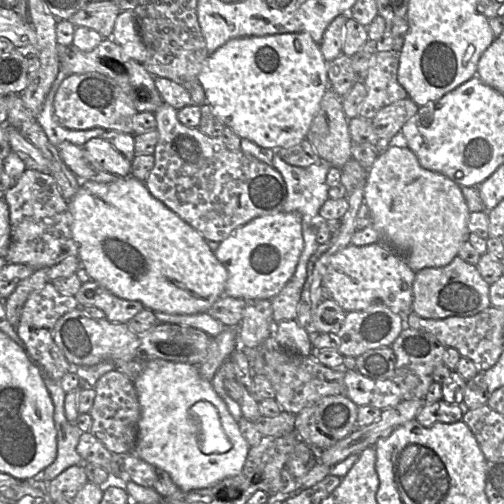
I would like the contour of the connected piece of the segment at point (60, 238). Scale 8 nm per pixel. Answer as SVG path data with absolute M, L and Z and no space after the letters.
M26 170L5 194L9 206L11 242L4 259L33 269L50 268L67 257L78 257L78 247L71 234L71 214L52 175Z

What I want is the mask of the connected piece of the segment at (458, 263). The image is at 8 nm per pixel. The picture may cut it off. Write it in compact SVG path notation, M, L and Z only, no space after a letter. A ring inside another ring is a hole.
M457 256L444 267L424 268L415 273L411 312L421 318L470 317L488 307L490 307L489 285L482 278L476 266Z

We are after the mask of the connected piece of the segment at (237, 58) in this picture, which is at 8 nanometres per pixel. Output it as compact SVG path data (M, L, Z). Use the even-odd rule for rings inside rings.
M284 33L231 39L210 54L198 81L212 113L240 139L277 151L290 148L306 139L320 102L329 88L327 63L308 33Z

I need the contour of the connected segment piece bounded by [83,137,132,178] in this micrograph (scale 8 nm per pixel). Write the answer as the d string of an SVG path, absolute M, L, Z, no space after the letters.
M99 137L83 145L87 153L108 173L125 178L131 176L131 160L117 151L107 140Z

